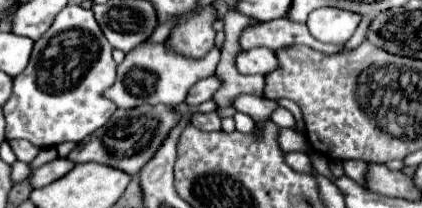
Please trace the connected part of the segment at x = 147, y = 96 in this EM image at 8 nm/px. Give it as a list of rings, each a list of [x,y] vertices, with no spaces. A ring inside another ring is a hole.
[[[141,43],[131,49],[123,63],[117,65],[117,81],[105,89],[105,97],[111,99],[121,109],[133,109],[137,105],[177,105],[185,101],[187,91],[201,79],[215,73],[219,65],[219,49],[211,49],[205,59],[185,59],[169,49],[163,43]]]

